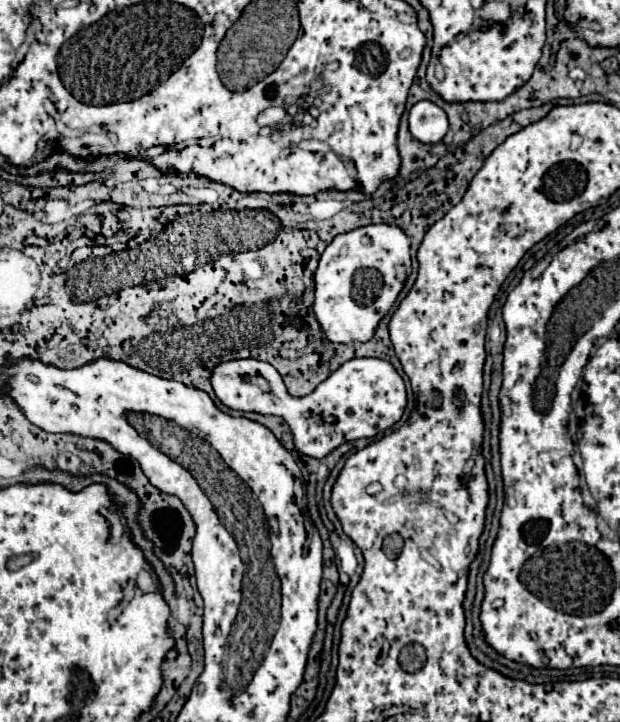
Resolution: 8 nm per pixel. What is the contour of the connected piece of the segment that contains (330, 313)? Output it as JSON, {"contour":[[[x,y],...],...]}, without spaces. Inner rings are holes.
{"contour":[[[370,224],[370,226],[362,226],[356,230],[338,234],[322,252],[316,274],[314,274],[314,282],[316,282],[314,314],[316,314],[322,330],[326,332],[328,340],[340,342],[340,344],[370,340],[378,322],[388,314],[388,310],[396,302],[410,272],[412,272],[410,240],[398,226]]]}

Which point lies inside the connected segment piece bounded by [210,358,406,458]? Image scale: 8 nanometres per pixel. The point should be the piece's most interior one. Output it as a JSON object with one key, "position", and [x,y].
{"position":[365,396]}

